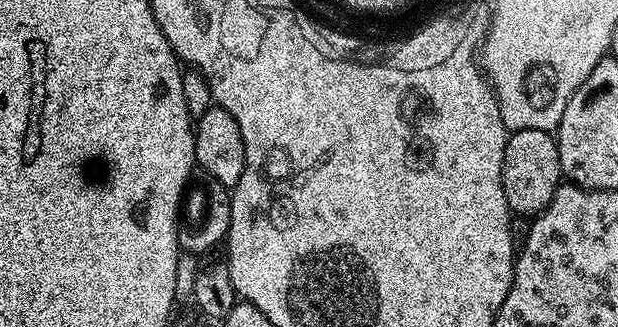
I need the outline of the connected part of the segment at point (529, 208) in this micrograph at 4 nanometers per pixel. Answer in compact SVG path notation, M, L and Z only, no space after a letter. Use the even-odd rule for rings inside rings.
M521 129L508 134L505 157L501 165L501 185L505 189L505 197L511 212L528 217L539 215L547 208L549 201L553 201L553 193L557 193L563 178L564 174L559 160L559 145L552 132L541 129Z

